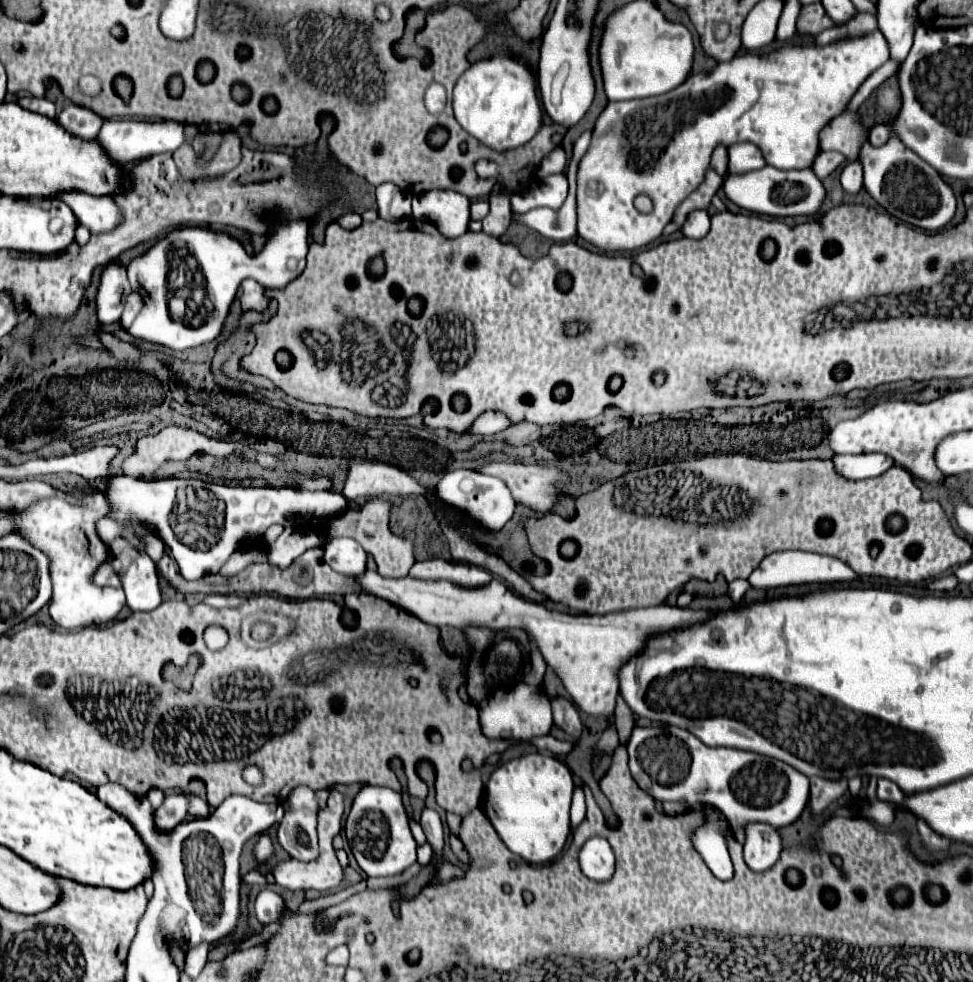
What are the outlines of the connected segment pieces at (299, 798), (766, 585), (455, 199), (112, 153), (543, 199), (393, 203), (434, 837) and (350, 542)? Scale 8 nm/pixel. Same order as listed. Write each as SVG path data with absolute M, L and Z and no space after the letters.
M309 787L295 789L287 803L291 809L285 813L277 839L279 845L299 861L313 861L317 857L317 803L315 803L315 791Z
M777 551L771 553L749 577L749 583L757 589L771 589L777 585L801 585L801 583L839 583L839 581L855 581L857 573L853 573L843 561L819 555L819 553L807 553L807 551Z
M455 191L414 195L412 213L415 219L433 223L441 231L441 235L455 239L467 231L469 199Z
M105 121L99 135L97 135L97 143L101 143L105 153L109 153L109 159L125 165L129 161L145 159L145 155L173 153L183 143L183 123L177 123L177 121L163 121L163 123Z
M564 173L554 174L533 187L529 187L521 195L511 197L511 207L517 213L531 211L535 207L551 207L559 209L567 197L567 178Z
M383 183L377 187L377 211L385 221L399 221L411 217L411 195L403 193L393 183Z
M423 813L419 823L421 823L421 827L423 827L425 835L427 835L427 841L433 847L433 851L439 853L441 847L443 847L443 825L441 825L439 815L437 813Z
M349 537L333 539L329 545L323 547L323 551L325 551L325 563L329 563L331 569L341 575L357 577L361 575L361 571L365 571L367 553L355 539Z

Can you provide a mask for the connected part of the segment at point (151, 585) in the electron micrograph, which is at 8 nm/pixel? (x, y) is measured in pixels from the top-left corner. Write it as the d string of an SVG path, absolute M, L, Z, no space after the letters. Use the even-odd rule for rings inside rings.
M115 539L115 543L109 545L107 563L121 579L131 611L151 611L161 603L161 589L157 591L157 569L147 553L137 551L123 539Z

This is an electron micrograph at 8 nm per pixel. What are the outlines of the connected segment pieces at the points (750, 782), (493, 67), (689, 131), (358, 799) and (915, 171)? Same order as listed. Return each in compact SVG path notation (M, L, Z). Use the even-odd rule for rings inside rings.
M635 727L627 751L629 751L629 767L633 779L653 799L679 801L679 803L687 803L691 809L703 811L705 821L701 827L693 831L691 843L717 879L733 877L733 865L727 851L727 833L735 835L739 827L745 829L749 823L769 823L771 827L779 827L779 829L787 827L799 819L809 798L809 779L799 771L795 771L793 767L789 767L787 763L765 755L749 753L749 751L739 751L729 747L707 747L689 731L677 727L665 727L665 729Z
M497 53L489 59L475 61L455 83L455 119L469 135L493 151L505 153L521 147L529 143L533 135L537 135L543 123L537 85L537 75L531 71L527 57L507 57Z
M873 31L873 35L861 35L861 39L839 39L837 43L829 43L825 47L821 45L785 45L773 53L767 55L755 55L755 53L745 53L745 55L735 55L731 61L723 61L717 63L711 71L701 71L693 77L689 77L683 85L679 85L677 89L665 93L665 95L657 95L657 97L647 97L647 99L631 99L631 101L609 101L607 107L603 109L603 113L597 117L595 127L593 127L593 139L591 145L587 149L587 153L583 155L581 163L579 163L579 171L577 171L577 233L589 241L591 245L595 245L597 249L605 251L605 253L627 253L627 251L639 251L641 247L649 245L651 241L655 241L657 237L661 237L663 227L673 219L675 209L681 205L681 201L685 197L689 197L703 181L711 163L711 155L715 151L715 147L723 145L723 147L731 147L737 143L753 143L755 147L759 147L759 151L763 153L767 165L777 167L777 169L801 169L801 167L811 167L815 155L819 153L819 131L837 115L843 113L845 105L849 103L849 99L855 95L855 91L859 89L859 85L875 71L879 69L885 61L889 59L889 43L885 39L885 35L881 35L881 31ZM639 195L647 195L653 201L653 211L643 215L633 207L635 197Z
M365 785L355 795L345 821L345 837L351 853L367 877L399 875L417 861L417 843L409 831L409 819L401 801L401 793L389 787Z
M891 139L885 147L873 147L869 141L863 143L859 160L865 173L867 193L893 217L899 221L921 227L927 231L943 229L955 215L955 195L951 187L941 179L941 175L909 151L899 139Z

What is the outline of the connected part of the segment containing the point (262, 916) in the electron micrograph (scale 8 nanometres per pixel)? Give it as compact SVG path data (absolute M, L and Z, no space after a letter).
M263 889L255 899L255 913L263 925L269 925L281 917L283 899L271 889Z

